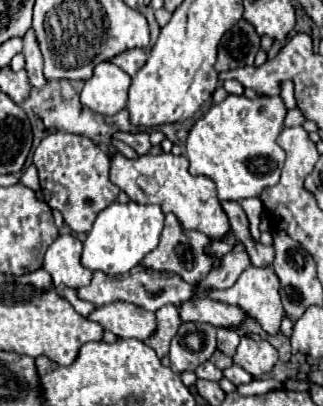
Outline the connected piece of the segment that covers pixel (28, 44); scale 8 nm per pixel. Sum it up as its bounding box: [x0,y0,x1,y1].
[22,28,46,88]

